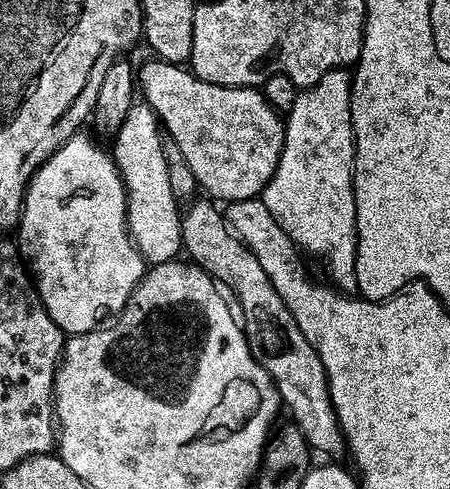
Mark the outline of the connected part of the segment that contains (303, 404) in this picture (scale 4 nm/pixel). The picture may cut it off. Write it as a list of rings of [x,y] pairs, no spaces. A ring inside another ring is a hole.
[[[199,198],[186,205],[181,216],[182,251],[188,252],[191,255],[188,256],[190,263],[198,264],[206,270],[212,280],[230,293],[233,300],[235,295],[234,303],[241,317],[241,327],[243,335],[247,337],[249,350],[274,382],[282,407],[291,411],[290,423],[295,424],[297,430],[301,430],[307,447],[316,453],[324,452],[327,455],[324,457],[339,458],[335,456],[344,455],[345,441],[341,426],[337,422],[337,414],[333,410],[325,366],[317,350],[313,350],[313,346],[305,338],[305,334],[301,334],[301,326],[297,326],[285,302],[281,302],[281,294],[277,294],[269,274],[261,270],[261,262],[257,262],[254,254],[235,235],[228,221],[227,224],[223,221],[222,214],[214,206],[216,207],[207,198]]]

